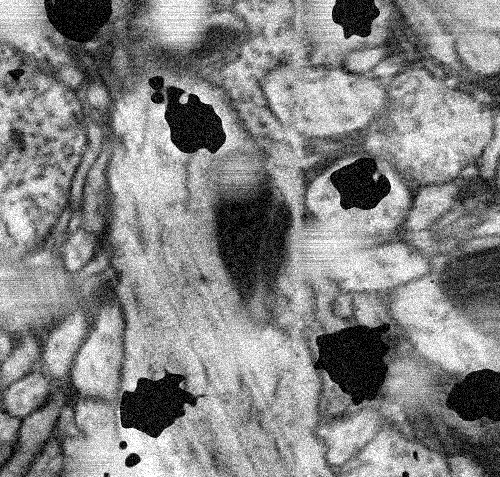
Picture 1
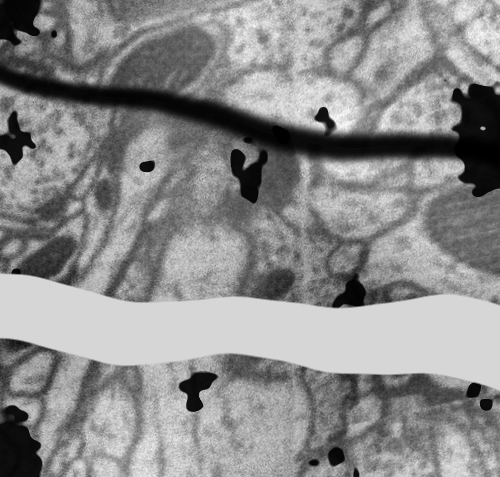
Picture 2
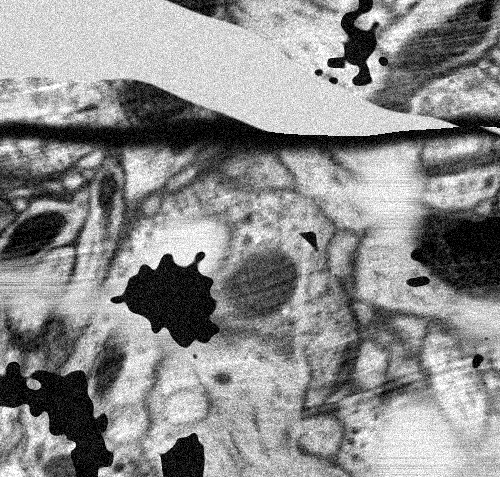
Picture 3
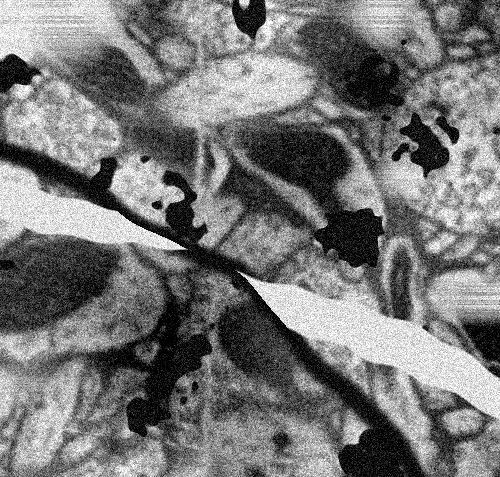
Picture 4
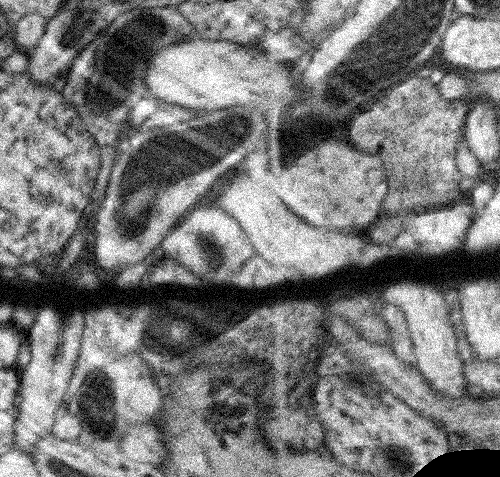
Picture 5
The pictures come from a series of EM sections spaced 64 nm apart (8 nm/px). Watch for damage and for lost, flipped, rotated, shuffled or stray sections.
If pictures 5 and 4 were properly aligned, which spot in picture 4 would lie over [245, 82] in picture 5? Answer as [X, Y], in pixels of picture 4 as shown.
[226, 90]

